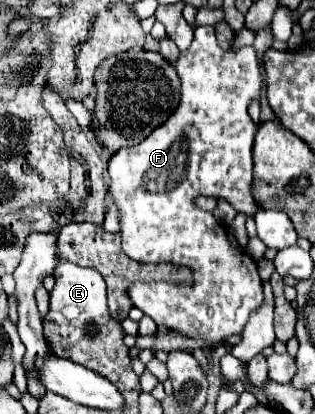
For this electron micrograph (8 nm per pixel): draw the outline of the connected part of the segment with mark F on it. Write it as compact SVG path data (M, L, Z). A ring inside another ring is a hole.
M196 27L192 45L184 53L180 53L180 57L174 61L174 69L182 81L180 103L176 111L138 147L122 149L112 155L108 163L108 195L118 207L122 251L130 259L138 263L172 263L176 267L188 267L192 271L190 285L168 281L132 281L128 287L128 295L134 307L152 317L156 325L168 327L170 331L184 337L202 339L216 345L244 331L250 315L262 307L264 293L262 281L256 271L256 261L246 251L234 247L228 239L226 227L218 223L212 213L198 209L194 199L198 195L224 198L238 213L249 216L254 216L258 210L251 194L254 165L252 143L256 123L250 119L248 107L254 99L260 99L262 73L256 49L252 45L238 49L232 47L224 51L218 45L212 27Z

